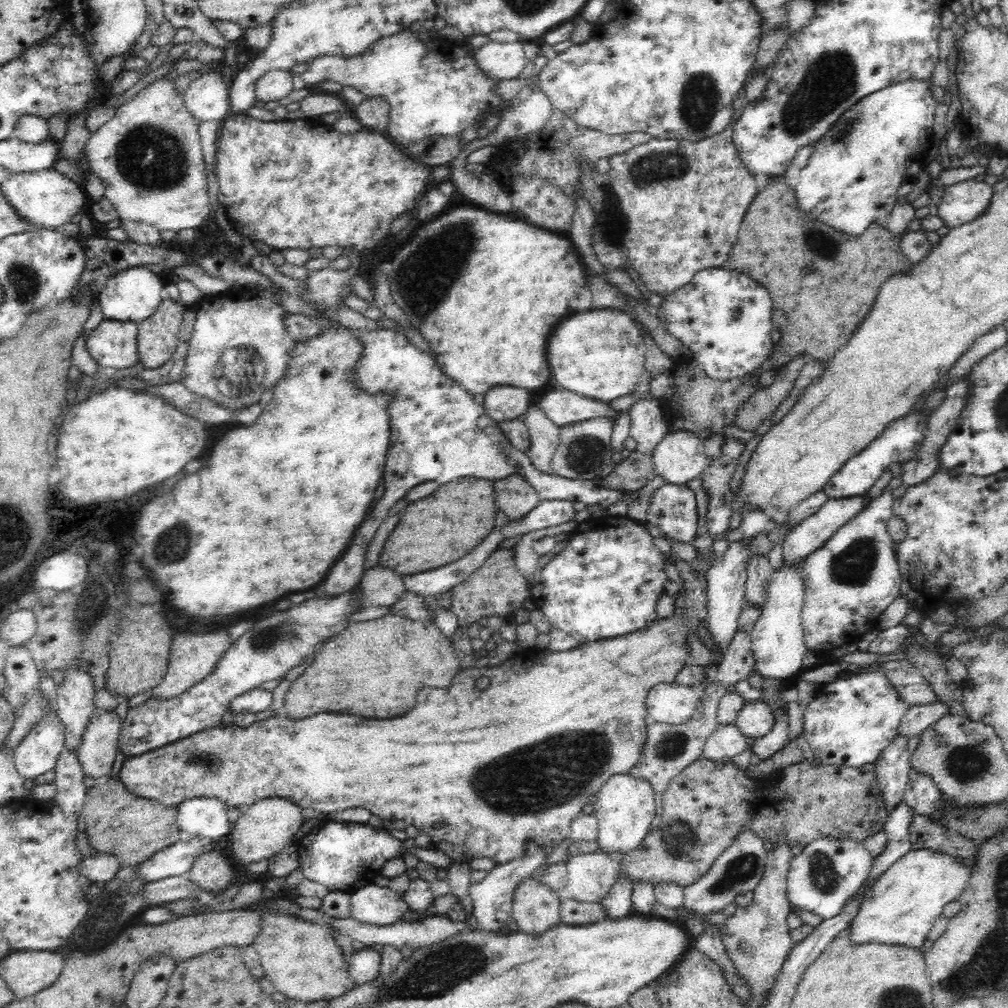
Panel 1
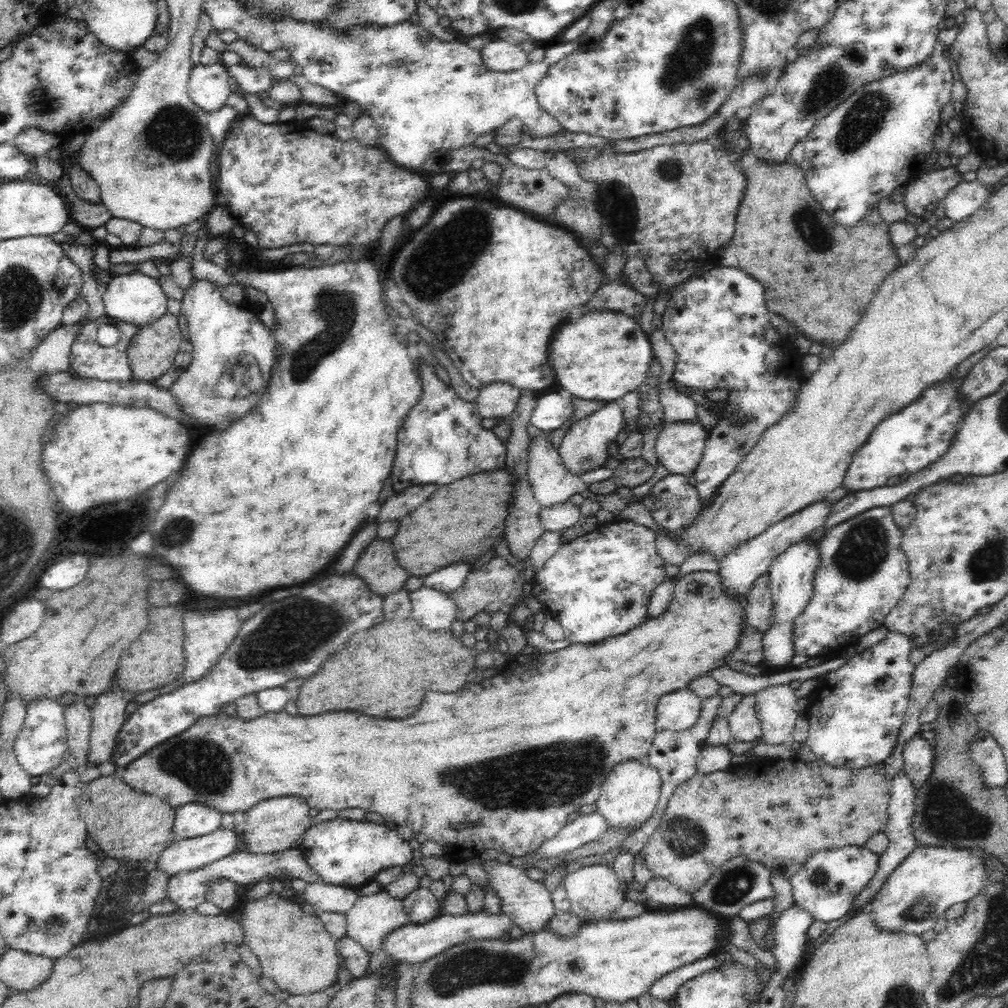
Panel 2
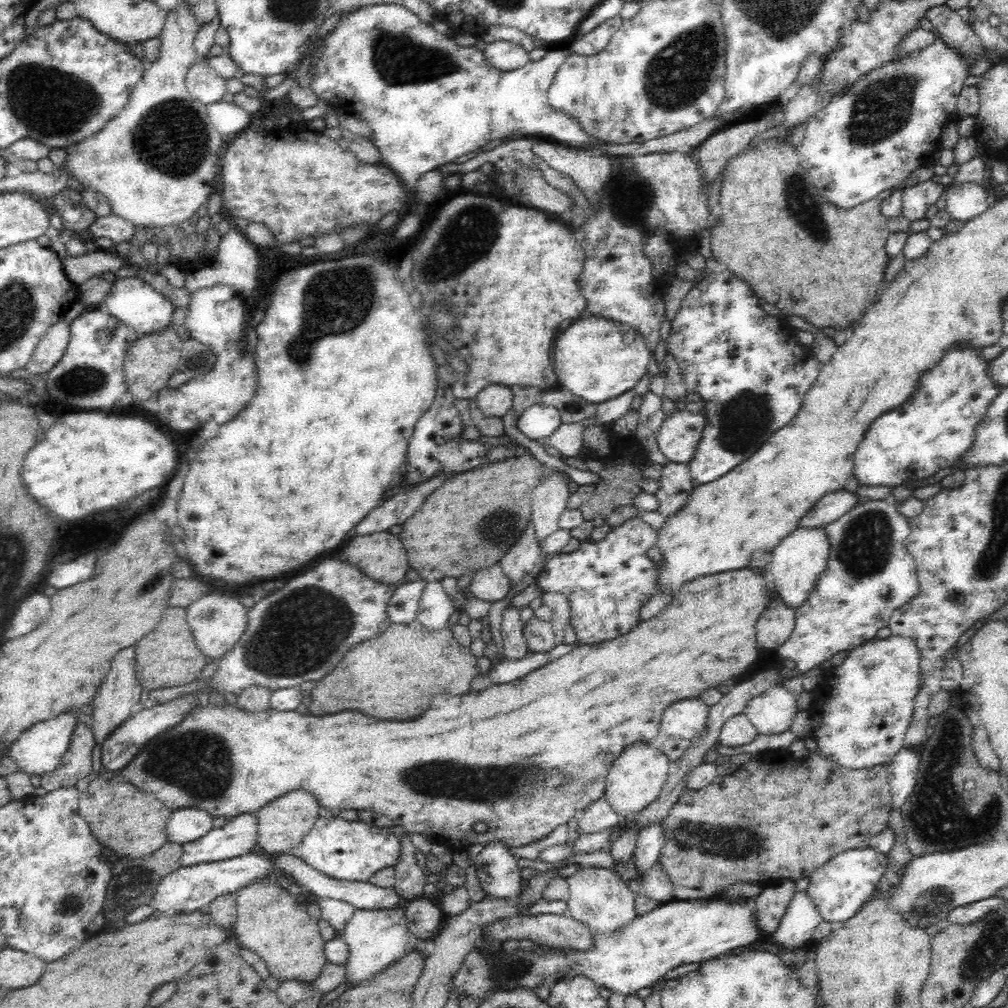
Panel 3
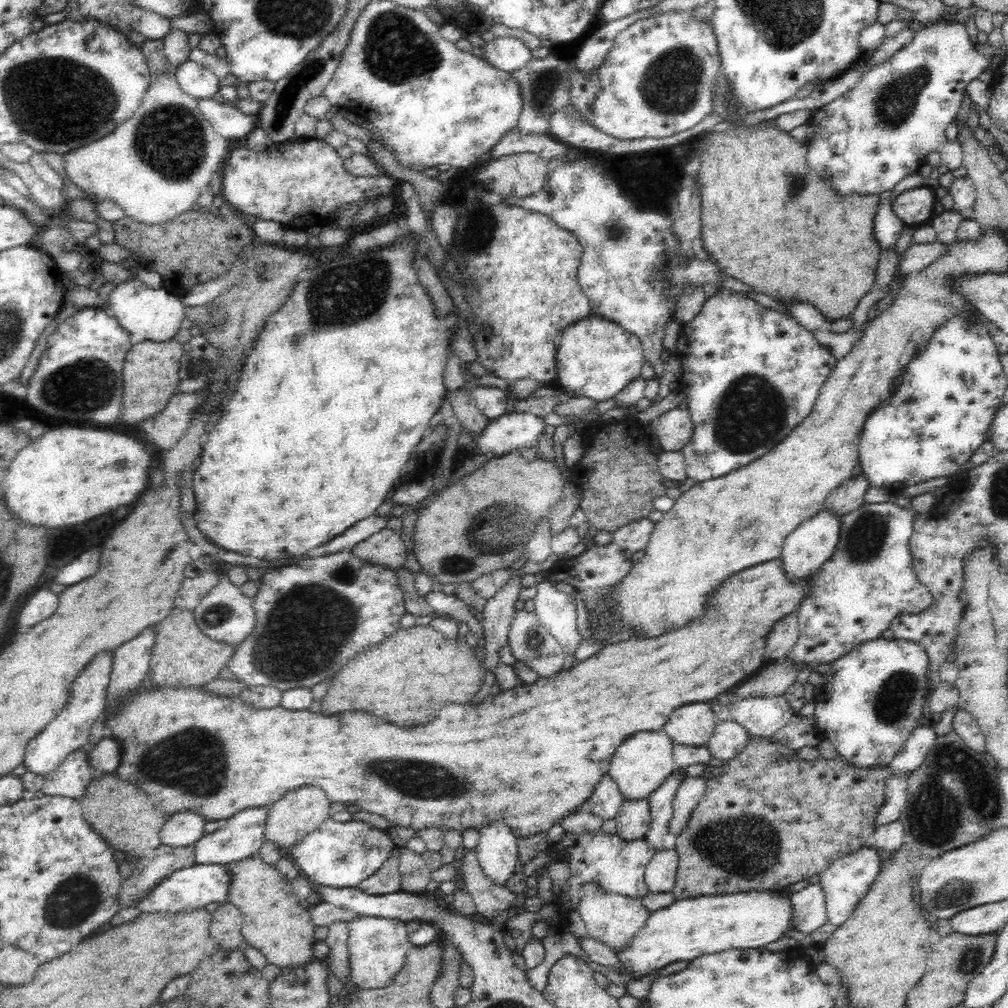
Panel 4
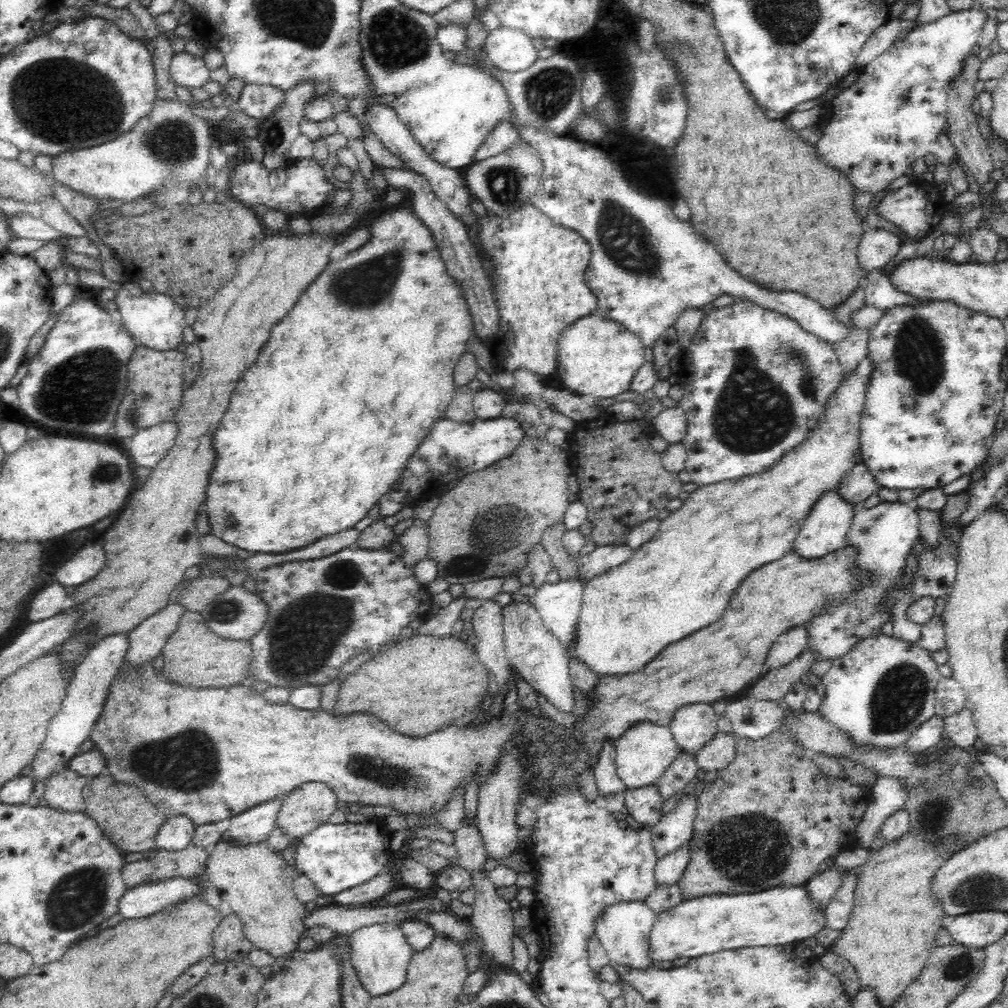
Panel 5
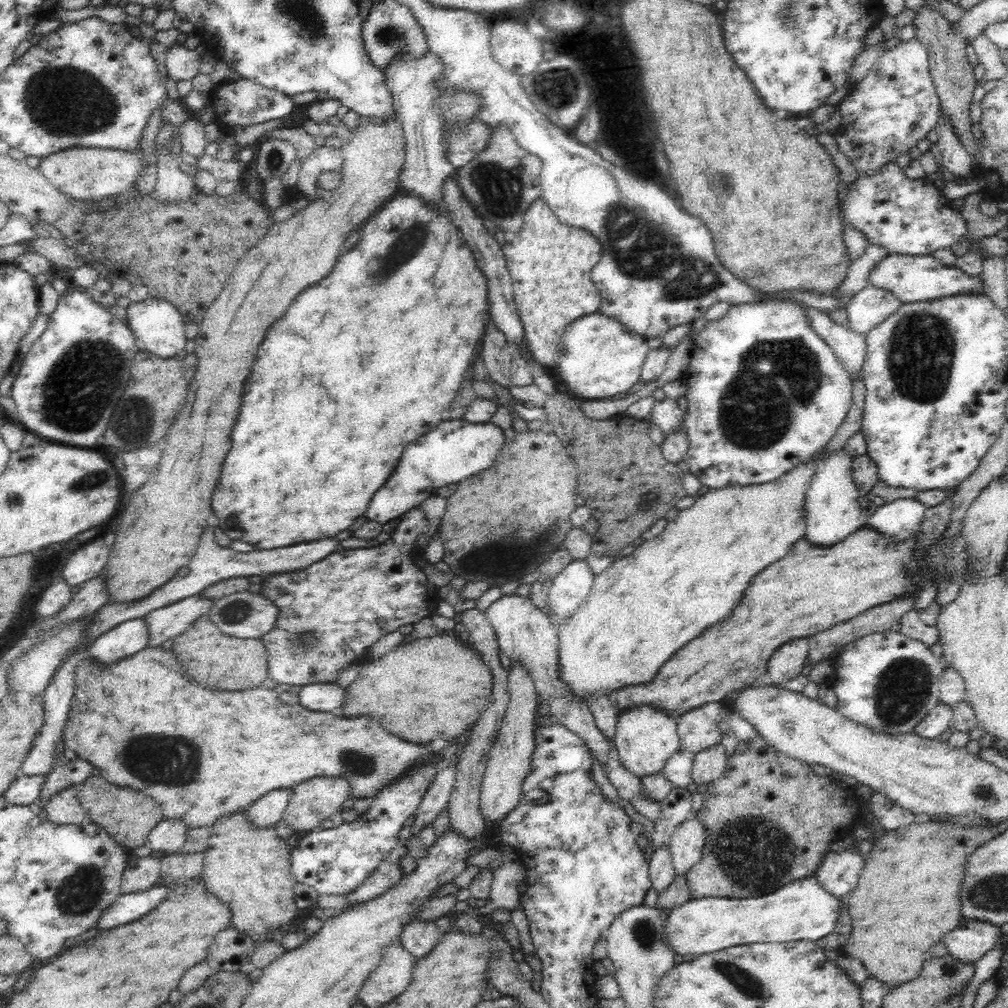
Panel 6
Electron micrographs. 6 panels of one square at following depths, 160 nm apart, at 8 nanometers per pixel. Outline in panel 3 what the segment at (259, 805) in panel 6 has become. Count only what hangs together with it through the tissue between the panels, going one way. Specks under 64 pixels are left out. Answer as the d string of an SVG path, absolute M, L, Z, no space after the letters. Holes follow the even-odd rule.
M242 813L232 817L226 825L213 828L202 838L182 844L180 866L214 863L250 854L256 850L257 832L256 813Z

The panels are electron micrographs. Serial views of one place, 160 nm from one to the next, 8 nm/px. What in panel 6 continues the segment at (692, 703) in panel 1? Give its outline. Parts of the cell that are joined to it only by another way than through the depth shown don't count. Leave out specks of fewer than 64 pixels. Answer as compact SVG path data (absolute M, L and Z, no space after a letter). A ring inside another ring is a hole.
M695 708L681 715L677 733L681 748L691 753L699 753L721 742L721 730L716 721Z

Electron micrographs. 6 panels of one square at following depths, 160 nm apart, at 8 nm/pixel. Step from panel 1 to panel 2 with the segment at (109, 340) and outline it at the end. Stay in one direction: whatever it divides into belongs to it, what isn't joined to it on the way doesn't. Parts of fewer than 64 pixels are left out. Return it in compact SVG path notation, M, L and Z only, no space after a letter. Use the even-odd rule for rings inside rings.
M103 315L95 320L83 324L77 331L71 351L69 354L70 374L75 374L78 378L93 378L94 380L111 380L112 382L126 382L132 379L132 371L127 357L127 348L130 346L135 334L141 329L135 324L116 321L115 318ZM101 324L114 324L120 330L120 340L114 346L100 346L96 344L97 326Z

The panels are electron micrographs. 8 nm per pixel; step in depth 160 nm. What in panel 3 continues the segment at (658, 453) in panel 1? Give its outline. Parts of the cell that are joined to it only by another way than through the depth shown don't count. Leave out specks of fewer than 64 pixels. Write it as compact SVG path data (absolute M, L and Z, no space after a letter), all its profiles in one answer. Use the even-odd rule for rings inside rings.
M676 408L666 415L657 434L659 450L669 461L688 464L698 449L706 417Z

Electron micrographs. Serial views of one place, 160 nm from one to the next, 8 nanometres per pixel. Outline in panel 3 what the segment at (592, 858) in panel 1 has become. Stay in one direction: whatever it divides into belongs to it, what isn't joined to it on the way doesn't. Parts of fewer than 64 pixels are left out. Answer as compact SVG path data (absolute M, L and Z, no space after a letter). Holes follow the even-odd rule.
M582 867L576 870L574 874L567 879L569 888L569 899L567 905L572 918L586 925L592 934L608 934L614 933L626 926L629 926L637 917L635 900L637 894L632 892L626 883L621 878L610 871L608 868L602 867Z

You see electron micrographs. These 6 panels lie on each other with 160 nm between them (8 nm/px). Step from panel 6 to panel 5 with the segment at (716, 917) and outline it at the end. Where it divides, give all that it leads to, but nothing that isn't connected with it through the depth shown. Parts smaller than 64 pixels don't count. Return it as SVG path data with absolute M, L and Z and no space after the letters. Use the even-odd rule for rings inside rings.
M804 885L780 886L754 894L713 894L690 900L683 900L674 908L657 914L656 923L650 933L650 954L652 966L668 966L676 958L698 958L721 950L734 950L755 946L780 946L804 938L815 937L827 928L826 907L812 903Z

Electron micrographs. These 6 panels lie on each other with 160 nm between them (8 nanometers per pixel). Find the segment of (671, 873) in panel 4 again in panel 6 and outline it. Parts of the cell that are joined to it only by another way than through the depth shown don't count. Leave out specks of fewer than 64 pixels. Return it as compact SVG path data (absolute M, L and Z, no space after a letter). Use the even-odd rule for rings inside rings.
M698 817L682 821L671 836L669 851L676 876L687 874L703 855L706 846L706 827Z

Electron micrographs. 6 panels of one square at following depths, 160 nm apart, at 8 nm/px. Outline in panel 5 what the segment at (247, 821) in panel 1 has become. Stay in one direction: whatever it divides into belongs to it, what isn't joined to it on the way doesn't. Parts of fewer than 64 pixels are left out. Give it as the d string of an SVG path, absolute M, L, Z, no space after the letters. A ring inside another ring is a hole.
M308 782L286 795L278 812L276 828L280 828L293 844L328 823L338 801L328 784Z

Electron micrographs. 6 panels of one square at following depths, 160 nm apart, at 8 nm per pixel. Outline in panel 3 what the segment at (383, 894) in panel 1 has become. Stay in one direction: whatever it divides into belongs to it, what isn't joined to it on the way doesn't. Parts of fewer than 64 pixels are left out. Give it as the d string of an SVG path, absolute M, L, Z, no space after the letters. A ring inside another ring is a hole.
M397 906L386 910L355 910L340 938L349 948L349 955L344 964L347 988L370 982L376 974L406 956L418 942L410 933L405 909Z

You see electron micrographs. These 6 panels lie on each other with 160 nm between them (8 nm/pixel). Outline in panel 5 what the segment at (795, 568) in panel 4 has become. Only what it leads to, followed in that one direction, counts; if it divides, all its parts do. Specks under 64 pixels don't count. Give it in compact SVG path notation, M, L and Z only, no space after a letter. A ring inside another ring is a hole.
M838 487L823 492L823 495L814 503L810 514L806 517L802 528L798 532L798 538L794 542L794 550L802 556L802 558L820 558L826 556L838 548L844 547L846 542L846 534L852 526L852 518L857 507L852 503L848 503L842 495L838 493Z

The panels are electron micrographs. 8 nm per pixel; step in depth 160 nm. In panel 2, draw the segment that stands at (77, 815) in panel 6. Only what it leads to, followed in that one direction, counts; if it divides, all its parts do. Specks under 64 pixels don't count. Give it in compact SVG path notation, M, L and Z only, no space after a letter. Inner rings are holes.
M77 697L78 700L76 702L66 706L66 708L62 708L67 726L66 754L56 768L40 776L40 782L44 782L45 785L51 788L58 783L58 778L62 778L62 774L88 763L92 709L84 703L84 697Z

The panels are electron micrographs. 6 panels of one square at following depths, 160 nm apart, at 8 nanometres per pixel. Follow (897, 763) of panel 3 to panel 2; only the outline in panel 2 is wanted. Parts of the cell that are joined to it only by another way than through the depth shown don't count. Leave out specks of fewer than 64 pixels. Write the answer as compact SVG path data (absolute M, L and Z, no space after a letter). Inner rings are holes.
M900 769L897 772L896 778L891 780L891 796L889 800L888 807L888 822L884 832L888 835L890 842L888 848L880 854L880 860L878 860L878 870L874 874L874 878L868 882L868 886L856 896L852 908L848 910L846 915L850 915L852 918L854 915L861 913L862 911L870 911L871 908L867 906L868 903L872 902L875 894L880 890L880 887L885 883L885 880L892 874L892 871L906 858L907 854L910 854L916 847L916 839L913 835L912 830L912 815L913 804L917 794L917 789L914 787L912 780L909 778L908 774L904 769Z

